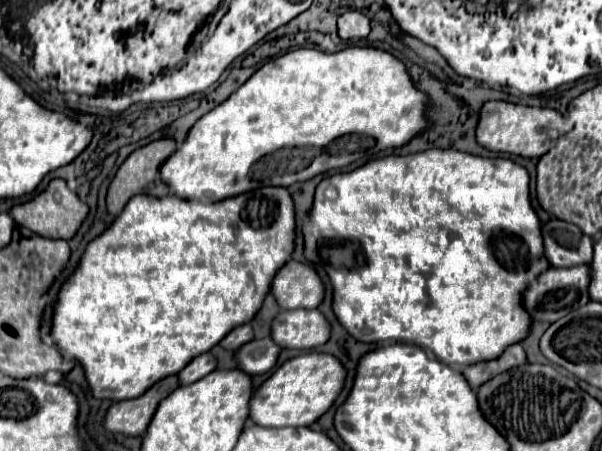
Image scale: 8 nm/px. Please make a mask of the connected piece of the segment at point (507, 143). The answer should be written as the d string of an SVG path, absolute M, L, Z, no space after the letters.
M486 101L478 113L476 141L488 151L496 153L514 153L522 157L542 157L548 153L560 133L570 129L564 115L548 107L524 107L508 101Z

